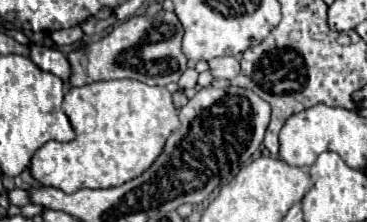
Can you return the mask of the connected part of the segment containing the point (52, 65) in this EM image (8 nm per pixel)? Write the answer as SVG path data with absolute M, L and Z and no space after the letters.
M33 45L31 47L31 53L29 53L29 59L43 71L51 71L53 75L57 75L65 85L69 83L69 77L71 77L71 65L65 57L65 53L57 51L57 49L51 49L51 47L45 47L45 45Z

